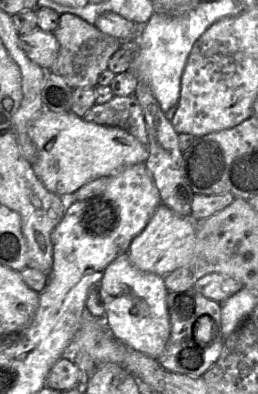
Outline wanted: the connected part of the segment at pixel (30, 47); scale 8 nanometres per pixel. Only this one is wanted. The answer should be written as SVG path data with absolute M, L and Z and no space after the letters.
M37 27L28 34L21 34L19 39L28 58L45 71L50 71L59 51L59 43L54 34Z

